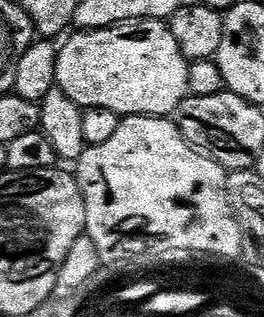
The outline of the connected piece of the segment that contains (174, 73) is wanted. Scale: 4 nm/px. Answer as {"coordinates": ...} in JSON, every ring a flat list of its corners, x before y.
{"coordinates":[[151,22,144,28,147,29,136,36,107,36,104,40,95,40,92,44,81,45,80,48,77,41,71,40,64,48,60,47,57,52,55,75,58,91,64,92,78,108,110,112,116,118,174,117,184,107,191,91,191,64,185,58,185,54,181,54,181,46,177,46,177,38,173,38,166,23]]}

